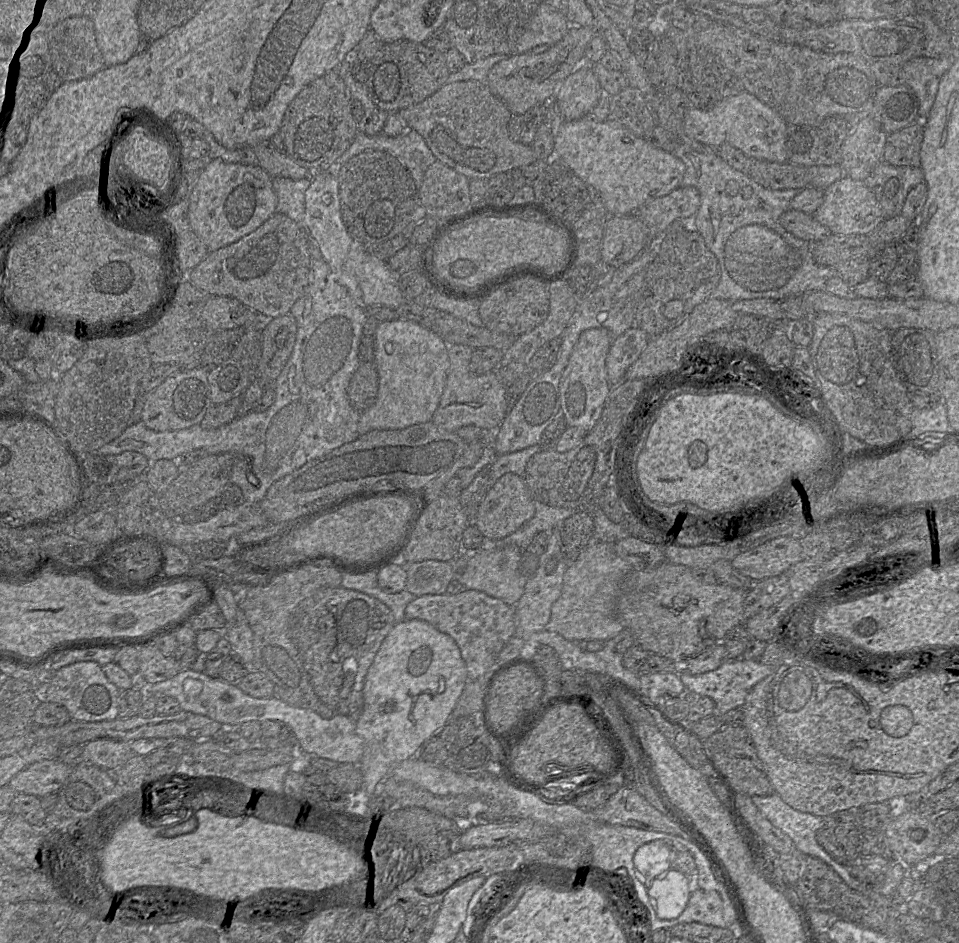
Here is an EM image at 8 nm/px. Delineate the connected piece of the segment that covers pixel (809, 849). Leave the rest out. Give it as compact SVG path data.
M773 793L768 796L752 796L752 802L761 812L761 814L768 820L772 825L787 834L793 841L796 849L807 855L819 858L824 861L840 876L840 878L853 890L859 891L866 894L871 900L882 905L893 905L891 903L891 896L883 896L879 891L867 891L864 883L857 882L852 878L845 865L841 865L836 862L816 841L816 832L823 825L823 817L816 816L809 813L800 812L795 810L777 794Z

